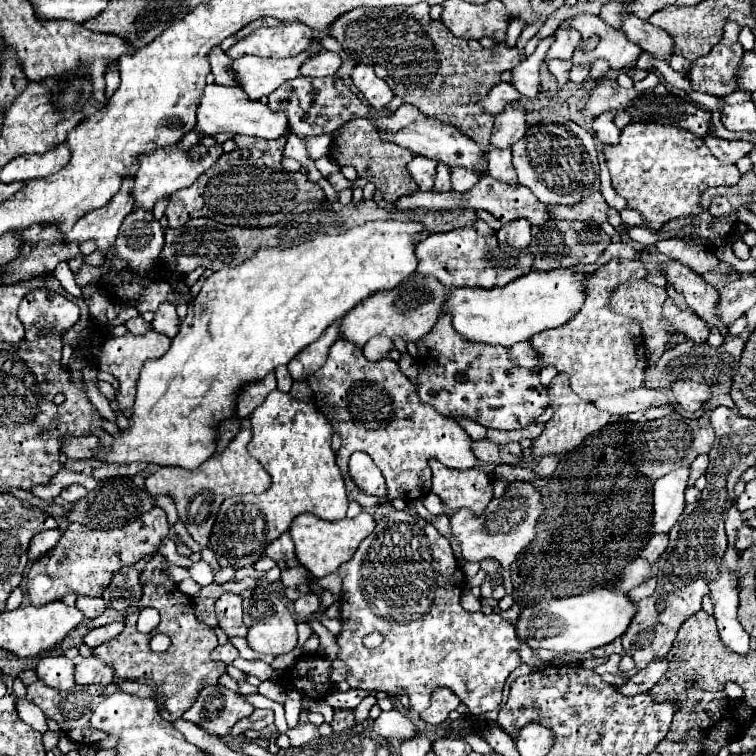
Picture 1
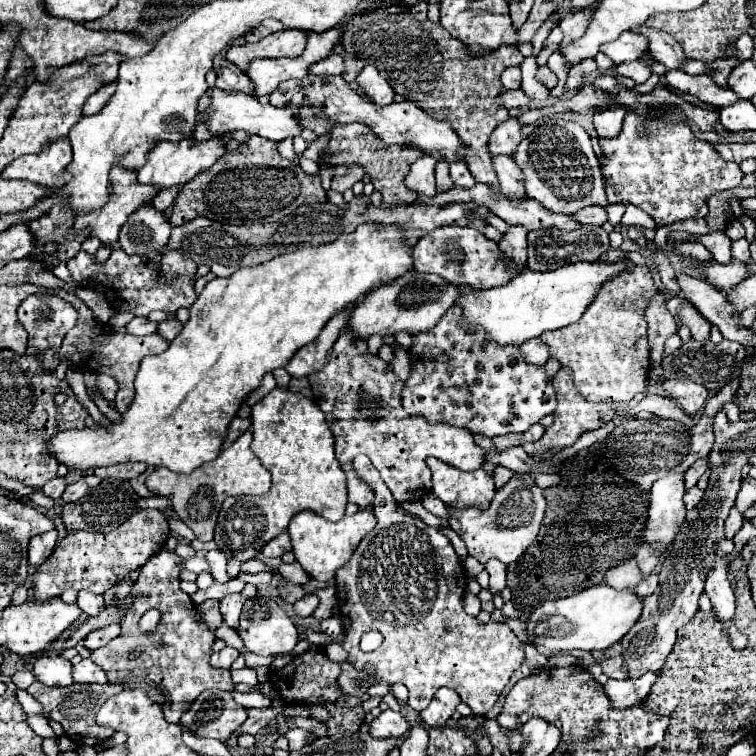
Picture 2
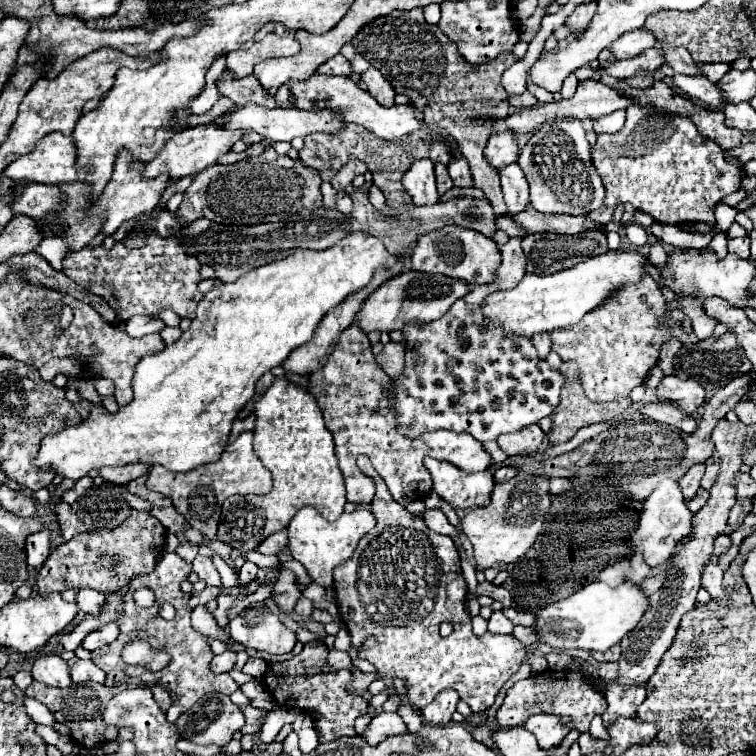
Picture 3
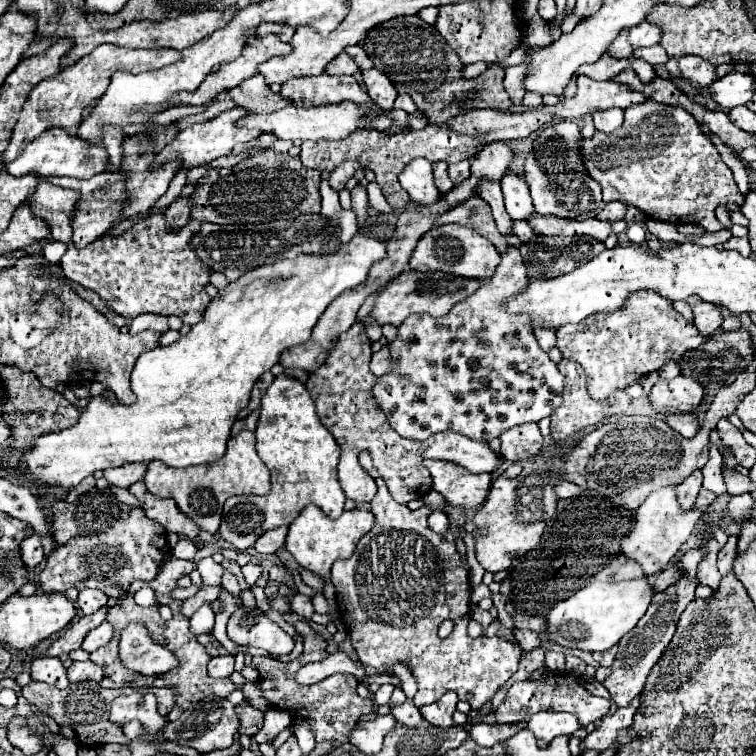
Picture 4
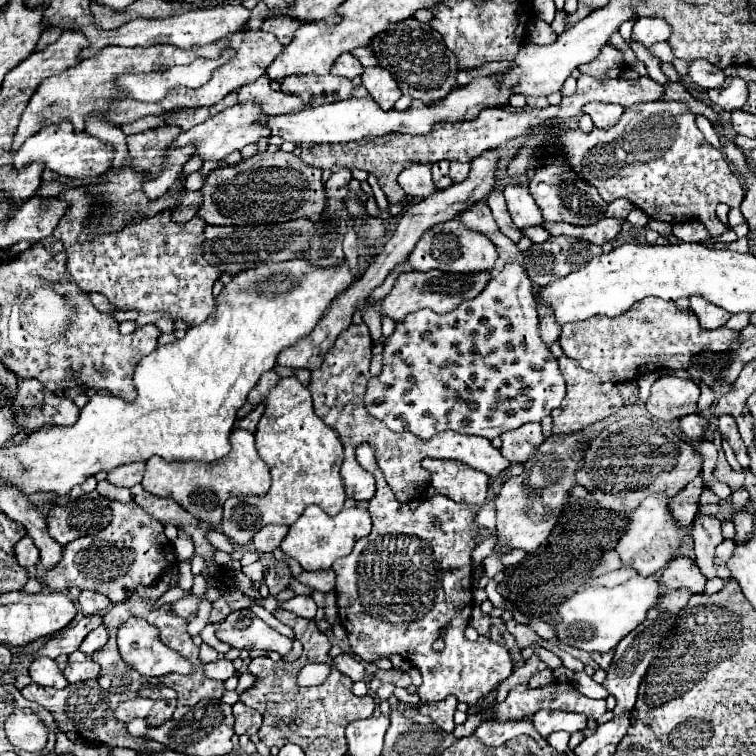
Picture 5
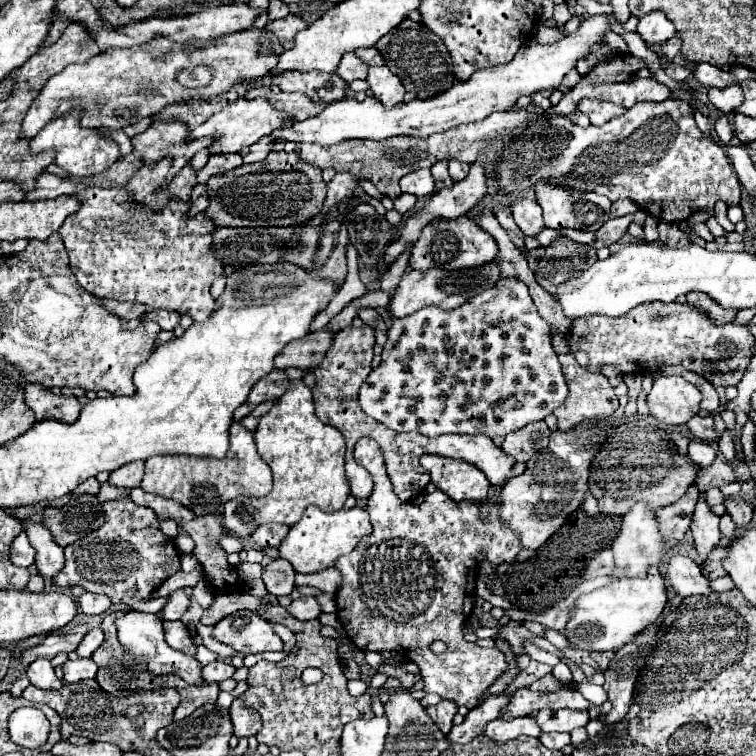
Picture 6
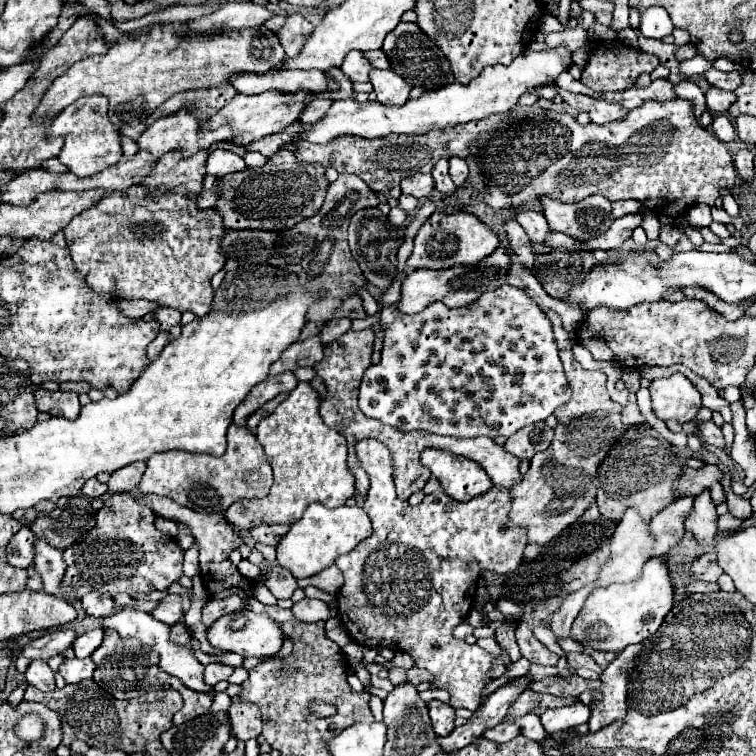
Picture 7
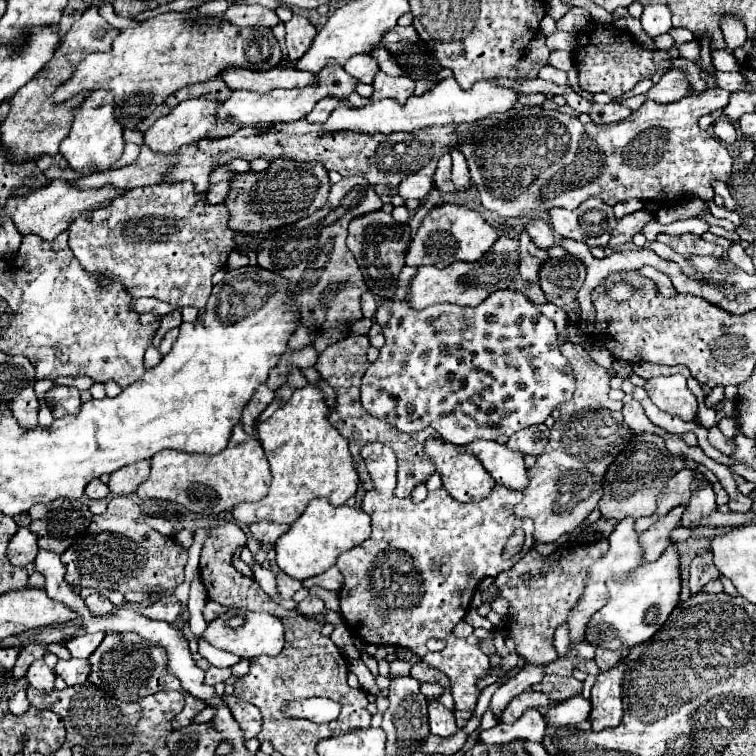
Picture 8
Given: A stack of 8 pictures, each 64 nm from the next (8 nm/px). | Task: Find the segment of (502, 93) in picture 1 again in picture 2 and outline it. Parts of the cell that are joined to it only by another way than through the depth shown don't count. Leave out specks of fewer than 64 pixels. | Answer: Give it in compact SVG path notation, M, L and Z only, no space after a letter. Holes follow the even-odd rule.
M504 90L500 100L508 108L528 108L528 104L530 104L530 98L522 90Z

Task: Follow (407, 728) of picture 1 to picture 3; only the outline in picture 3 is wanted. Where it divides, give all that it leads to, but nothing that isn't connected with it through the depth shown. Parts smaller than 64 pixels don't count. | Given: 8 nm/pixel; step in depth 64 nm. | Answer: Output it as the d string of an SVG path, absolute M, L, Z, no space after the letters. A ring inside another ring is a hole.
M382 712L372 718L372 722L366 726L366 730L360 734L370 746L378 746L384 738L406 732L406 724L396 712Z

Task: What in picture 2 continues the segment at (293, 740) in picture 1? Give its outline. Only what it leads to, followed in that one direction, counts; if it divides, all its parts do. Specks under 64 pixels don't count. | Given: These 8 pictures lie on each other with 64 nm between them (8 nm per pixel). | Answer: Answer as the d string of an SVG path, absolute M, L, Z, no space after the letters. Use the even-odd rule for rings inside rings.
M292 728L288 734L286 734L286 740L288 740L288 750L294 752L294 750L300 750L306 740L312 736L312 732L308 730L302 730L302 728Z

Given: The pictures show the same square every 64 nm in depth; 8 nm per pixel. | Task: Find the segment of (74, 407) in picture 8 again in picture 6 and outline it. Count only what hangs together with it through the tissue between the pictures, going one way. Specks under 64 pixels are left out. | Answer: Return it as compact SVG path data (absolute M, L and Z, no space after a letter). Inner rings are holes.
M40 384L26 386L26 404L34 410L38 422L48 420L48 418L56 418L66 424L72 424L72 422L76 422L80 408L82 408L78 404L76 396L62 396L62 394L56 396Z

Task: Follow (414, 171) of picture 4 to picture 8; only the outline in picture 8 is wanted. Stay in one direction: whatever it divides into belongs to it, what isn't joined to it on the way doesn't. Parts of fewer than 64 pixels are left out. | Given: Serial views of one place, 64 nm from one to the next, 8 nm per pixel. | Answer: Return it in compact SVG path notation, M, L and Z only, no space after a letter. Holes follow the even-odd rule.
M420 174L406 176L406 178L400 182L400 186L398 186L398 194L400 194L404 200L408 200L408 198L424 200L430 190L432 190L432 178L420 176Z

